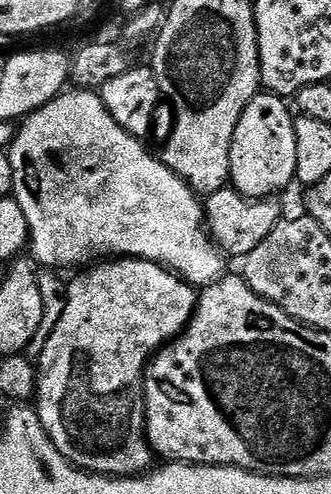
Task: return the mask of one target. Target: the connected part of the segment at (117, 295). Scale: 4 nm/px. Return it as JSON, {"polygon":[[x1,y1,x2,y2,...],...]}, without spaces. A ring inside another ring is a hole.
{"polygon":[[123,258,117,260,102,260,89,268,83,269,70,282,66,290,66,303,62,306,62,315,54,326,50,335,45,335,46,343,42,346,42,355,36,358,38,381,36,383,36,409,42,427,48,432,52,444,63,454,69,462,74,463,81,470,89,470,91,474,109,474,111,478,128,478,145,474,151,469,152,451,150,441,146,438,146,367,150,365,151,358,163,346,174,341,179,334,185,331,198,306,198,294,185,278,172,270,167,270,160,262,150,262,147,258]]}

